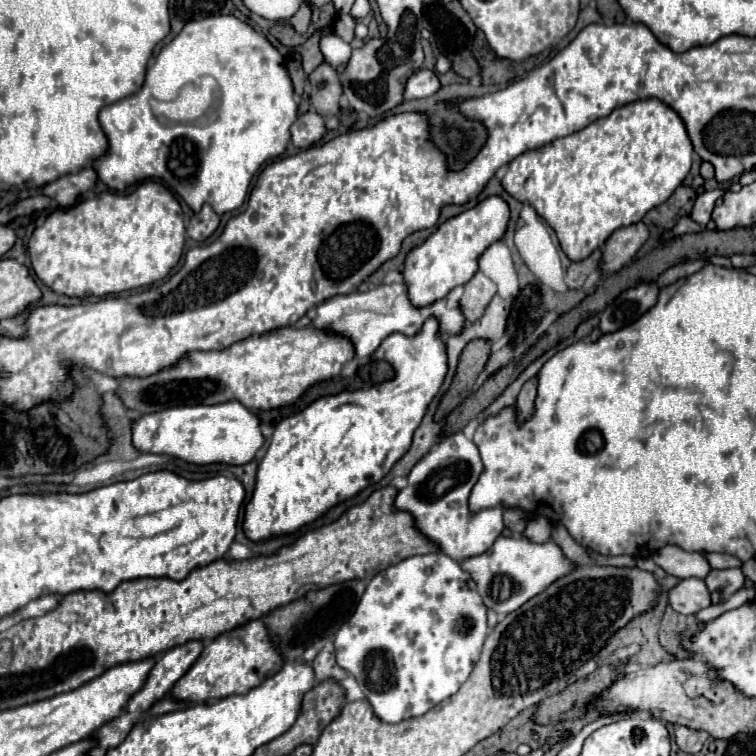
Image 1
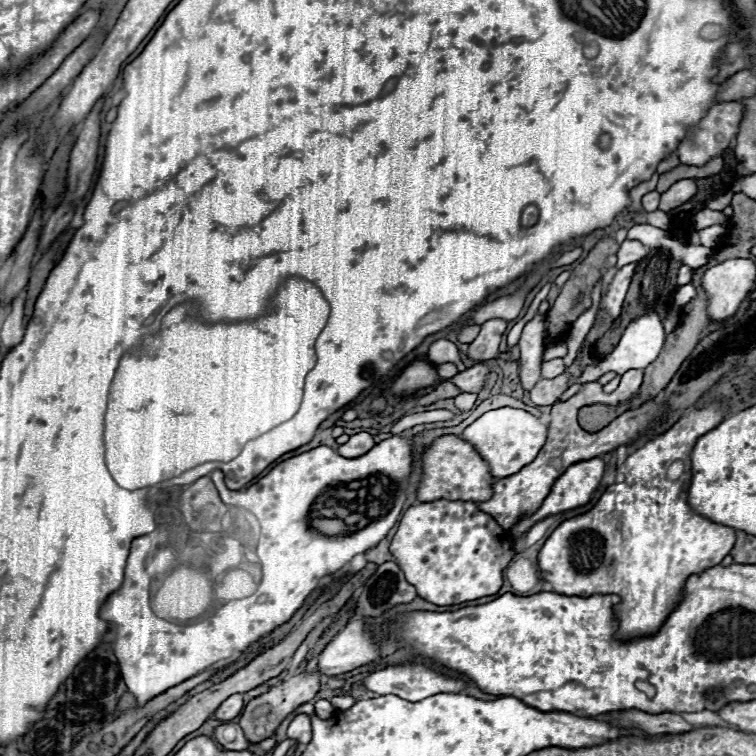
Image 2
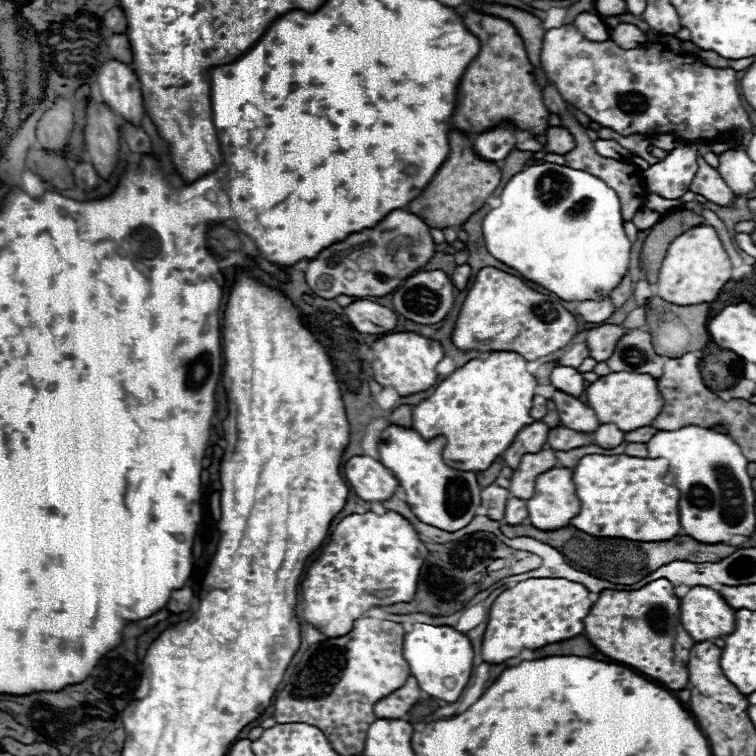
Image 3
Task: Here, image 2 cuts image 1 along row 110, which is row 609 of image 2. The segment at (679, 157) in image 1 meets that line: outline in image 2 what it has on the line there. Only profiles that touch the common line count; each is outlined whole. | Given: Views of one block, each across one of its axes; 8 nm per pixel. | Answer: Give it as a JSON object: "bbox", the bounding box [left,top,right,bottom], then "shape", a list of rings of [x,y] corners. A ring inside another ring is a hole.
{"bbox":[538,404,736,642],"shape":[[[710,404],[702,410],[692,410],[682,416],[670,430],[650,440],[634,454],[626,458],[626,462],[618,468],[614,484],[606,488],[596,506],[572,520],[562,522],[544,546],[538,552],[538,568],[540,578],[552,584],[552,592],[556,594],[578,594],[582,598],[594,594],[618,594],[620,602],[614,606],[614,616],[618,620],[616,638],[626,642],[640,636],[652,636],[660,630],[668,614],[680,604],[684,598],[686,580],[692,574],[700,574],[712,566],[718,566],[732,550],[736,532],[728,526],[714,524],[708,518],[702,518],[692,512],[686,502],[688,486],[690,486],[690,452],[696,440],[708,430],[716,428],[726,412],[726,404]],[[672,462],[684,462],[684,474],[678,480],[668,480],[666,470]]]}

